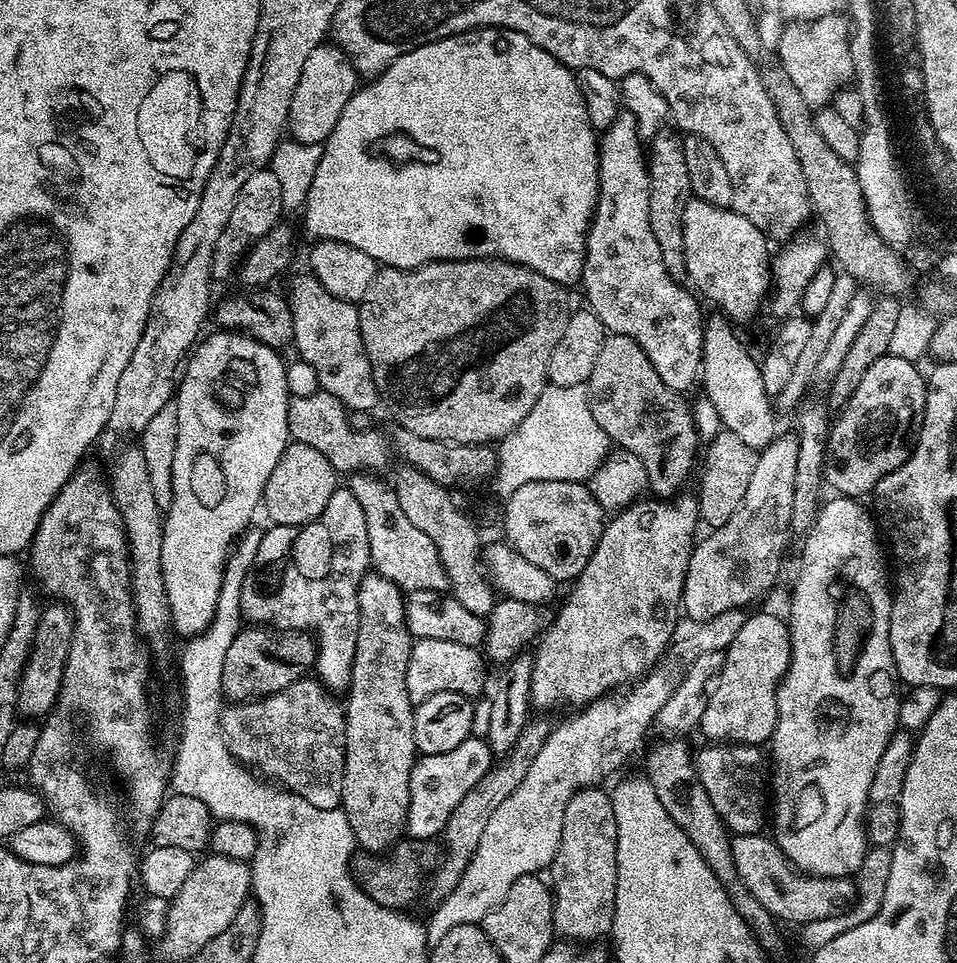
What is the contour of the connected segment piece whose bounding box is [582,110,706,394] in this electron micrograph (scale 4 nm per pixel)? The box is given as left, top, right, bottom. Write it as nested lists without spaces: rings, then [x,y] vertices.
[[[620,110],[613,124],[599,137],[598,147],[598,194],[592,223],[588,225],[588,238],[584,241],[582,285],[588,295],[587,307],[609,333],[634,338],[634,342],[642,346],[646,358],[654,362],[658,378],[662,378],[670,390],[687,393],[687,388],[692,383],[696,384],[701,375],[706,320],[704,316],[700,317],[701,301],[687,287],[684,289],[681,281],[670,278],[670,274],[666,274],[666,266],[662,266],[662,253],[650,230],[650,178],[646,148],[638,134],[634,114]]]

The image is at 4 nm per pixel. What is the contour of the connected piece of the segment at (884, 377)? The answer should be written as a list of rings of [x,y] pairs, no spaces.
[[[883,356],[866,370],[858,390],[831,421],[824,446],[823,479],[833,493],[864,498],[886,474],[908,461],[926,406],[926,376],[906,358]]]

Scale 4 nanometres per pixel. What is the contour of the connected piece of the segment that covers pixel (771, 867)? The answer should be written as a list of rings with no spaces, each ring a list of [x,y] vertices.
[[[757,834],[754,836],[732,836],[732,854],[734,866],[740,875],[740,881],[762,902],[762,906],[769,916],[777,921],[789,920],[792,924],[803,926],[824,918],[824,912],[832,912],[832,908],[840,908],[848,896],[856,888],[848,888],[848,878],[839,876],[809,876],[799,871],[782,854],[775,839],[767,835]]]

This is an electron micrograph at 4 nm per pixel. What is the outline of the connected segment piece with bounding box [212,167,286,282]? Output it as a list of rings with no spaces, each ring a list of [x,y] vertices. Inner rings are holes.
[[[271,167],[266,168],[260,168],[257,172],[254,174],[250,174],[250,178],[246,178],[246,183],[242,186],[242,190],[238,194],[238,198],[234,202],[234,214],[230,214],[230,222],[226,222],[226,230],[222,230],[222,234],[218,234],[218,242],[214,242],[214,254],[212,255],[212,278],[213,281],[220,282],[220,280],[224,280],[227,278],[228,275],[235,273],[237,269],[241,266],[241,261],[244,259],[244,257],[249,252],[249,248],[252,247],[253,244],[257,240],[262,239],[266,233],[271,230],[272,227],[279,225],[281,223],[282,218],[280,218],[280,215],[285,215],[286,209],[284,206],[284,203],[282,202],[282,186],[278,186],[278,178],[274,178],[274,174],[272,173]]]

